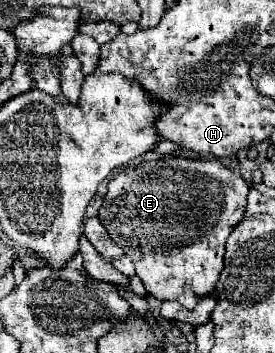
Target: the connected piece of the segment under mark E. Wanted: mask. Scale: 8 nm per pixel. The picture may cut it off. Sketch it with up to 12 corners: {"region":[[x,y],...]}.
{"region":[[168,157],[114,175],[98,217],[148,295],[212,293],[248,185]]}

